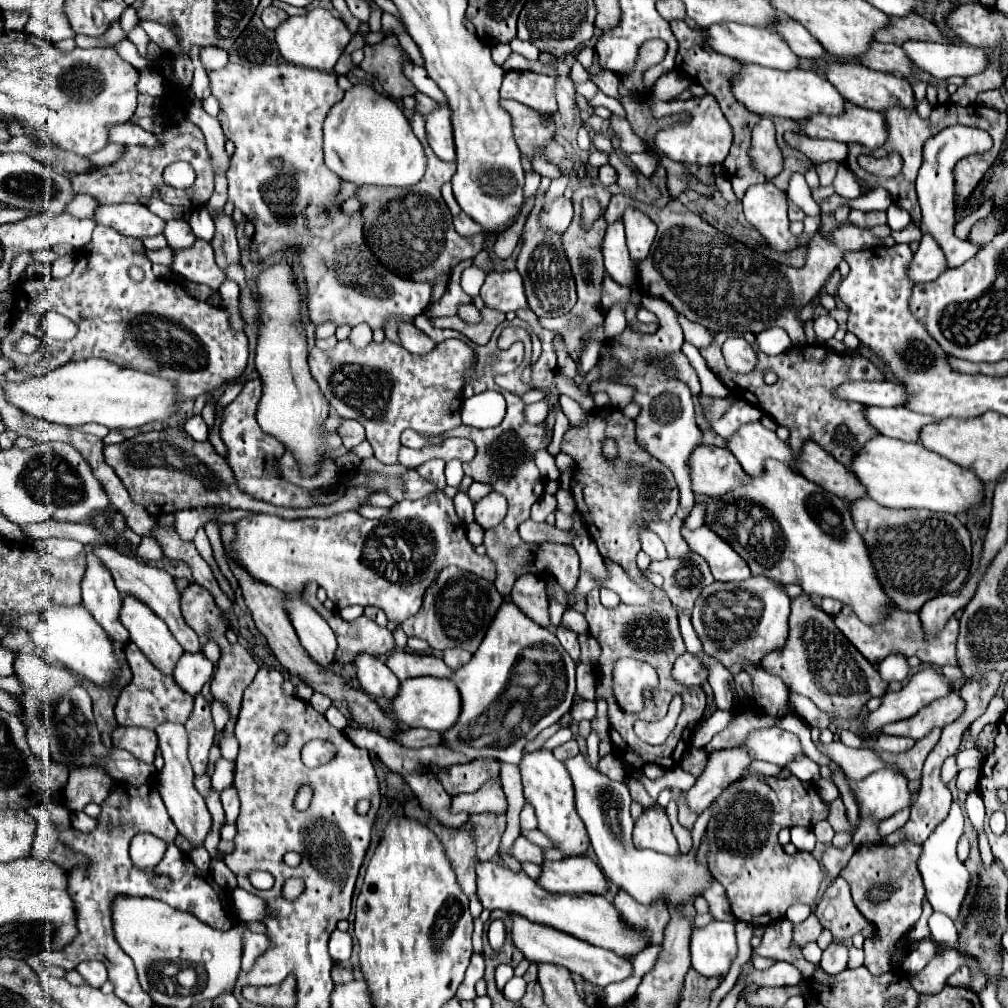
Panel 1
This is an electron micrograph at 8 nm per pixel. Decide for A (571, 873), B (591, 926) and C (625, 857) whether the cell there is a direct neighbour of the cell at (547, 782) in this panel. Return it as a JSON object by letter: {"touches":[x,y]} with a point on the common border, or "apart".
{"A":{"touches":[574,856]},"B":"apart","C":{"touches":[575,804]}}

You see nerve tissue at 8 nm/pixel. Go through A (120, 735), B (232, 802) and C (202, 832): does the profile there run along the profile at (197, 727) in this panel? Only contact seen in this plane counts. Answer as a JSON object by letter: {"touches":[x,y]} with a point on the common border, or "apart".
{"A":"apart","B":"apart","C":{"touches":[187,750]}}

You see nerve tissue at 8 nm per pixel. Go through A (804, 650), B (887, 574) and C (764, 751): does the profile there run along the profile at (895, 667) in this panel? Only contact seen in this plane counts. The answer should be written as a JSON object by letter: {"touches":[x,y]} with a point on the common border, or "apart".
{"A":{"touches":[879,675]},"B":"apart","C":"apart"}

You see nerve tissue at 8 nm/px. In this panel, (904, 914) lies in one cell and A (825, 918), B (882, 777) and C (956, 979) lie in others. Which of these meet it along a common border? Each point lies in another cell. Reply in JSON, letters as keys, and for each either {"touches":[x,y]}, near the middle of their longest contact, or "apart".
{"A":{"touches":[857,907]},"B":{"touches":[869,845]},"C":"apart"}

